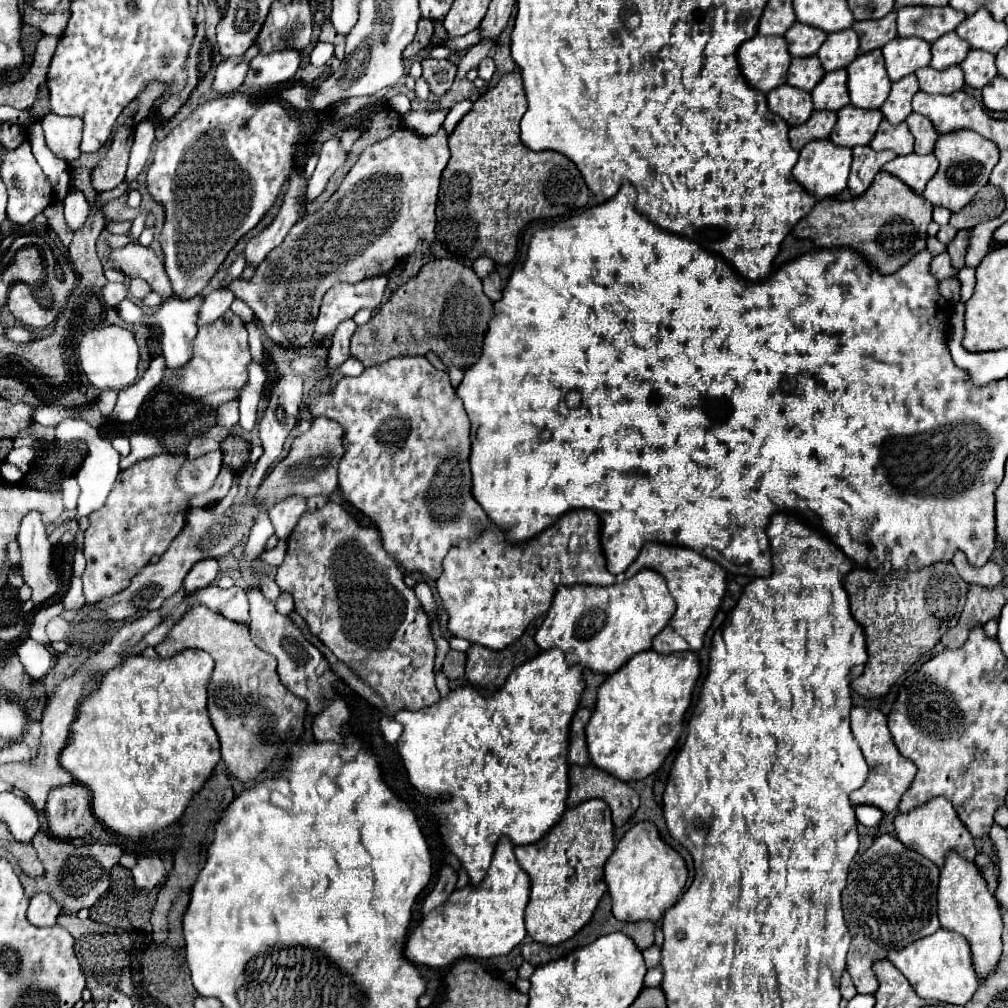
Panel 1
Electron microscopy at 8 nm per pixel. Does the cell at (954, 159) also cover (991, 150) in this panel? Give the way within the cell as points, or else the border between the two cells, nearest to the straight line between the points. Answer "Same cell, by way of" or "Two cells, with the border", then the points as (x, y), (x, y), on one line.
Same cell, by way of (972, 153)

